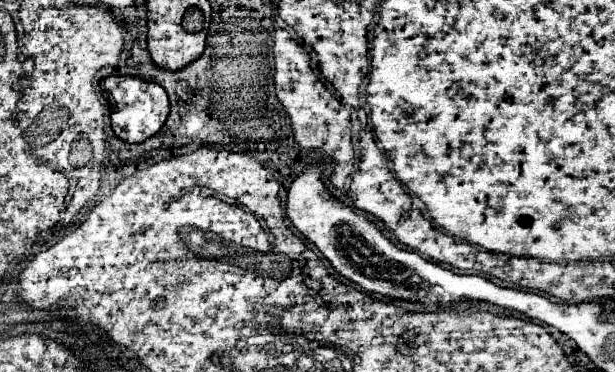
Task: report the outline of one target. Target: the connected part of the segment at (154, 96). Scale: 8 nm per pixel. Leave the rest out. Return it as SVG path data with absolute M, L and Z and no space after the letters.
M109 75L103 79L103 89L109 91L111 103L111 127L117 137L127 143L143 143L147 137L155 135L167 115L169 115L169 99L161 85L153 81L145 81L141 77L123 77L123 75Z

